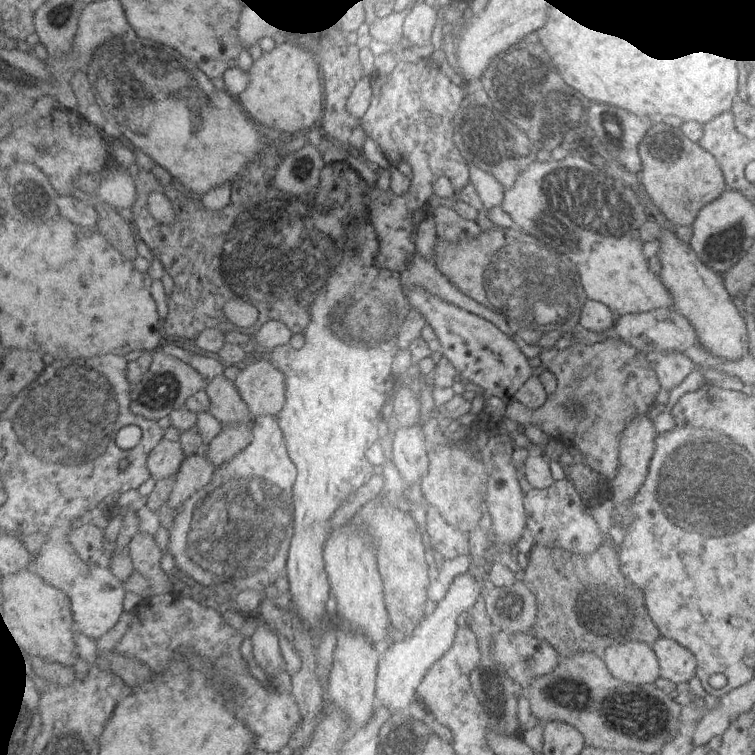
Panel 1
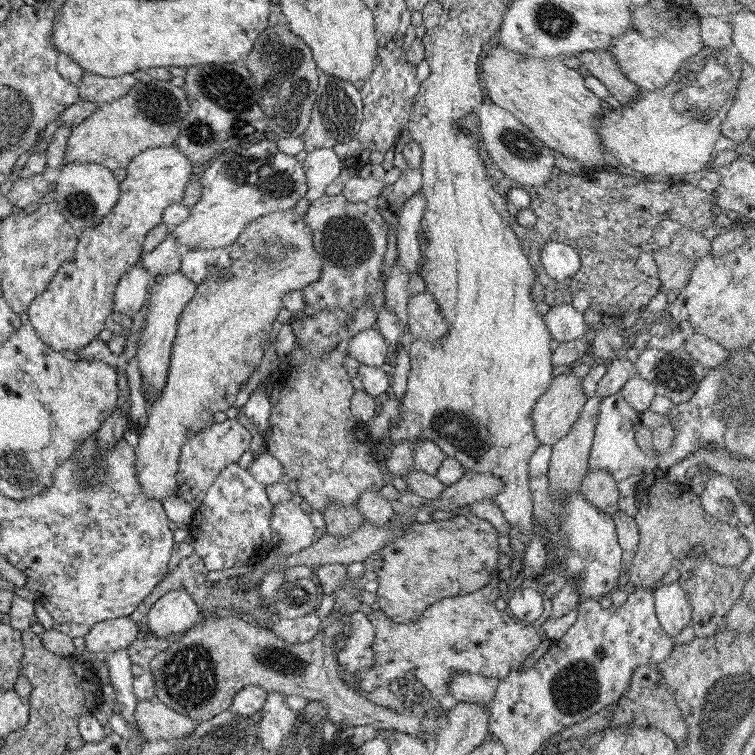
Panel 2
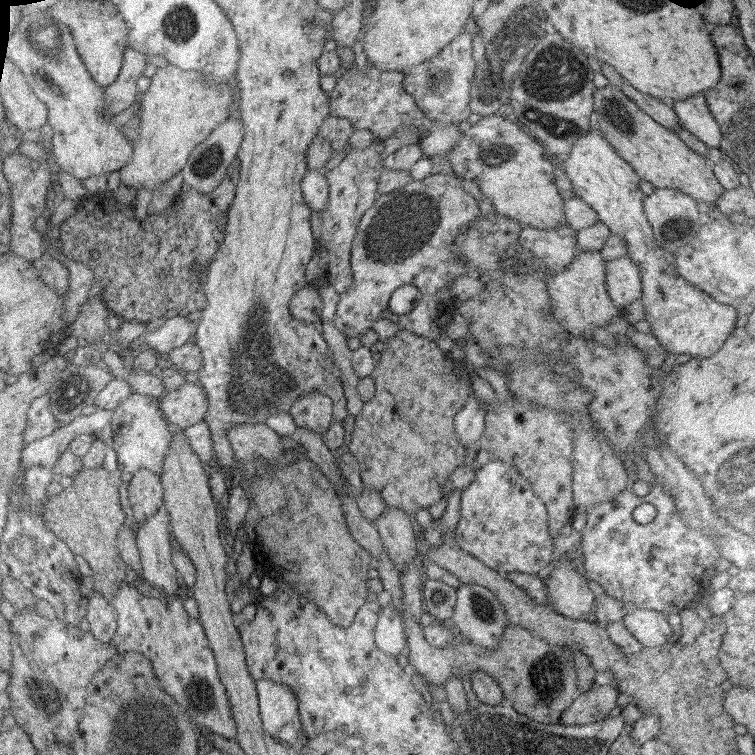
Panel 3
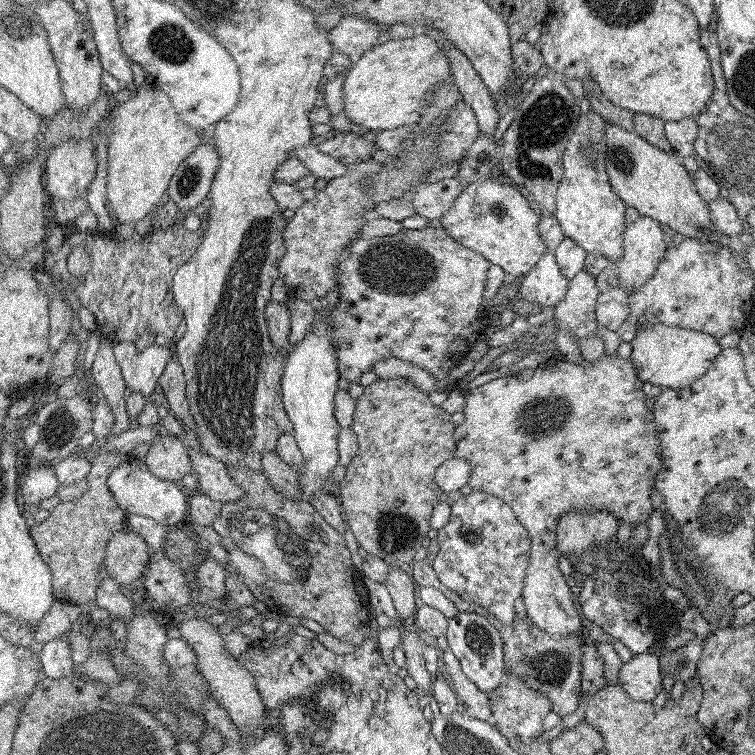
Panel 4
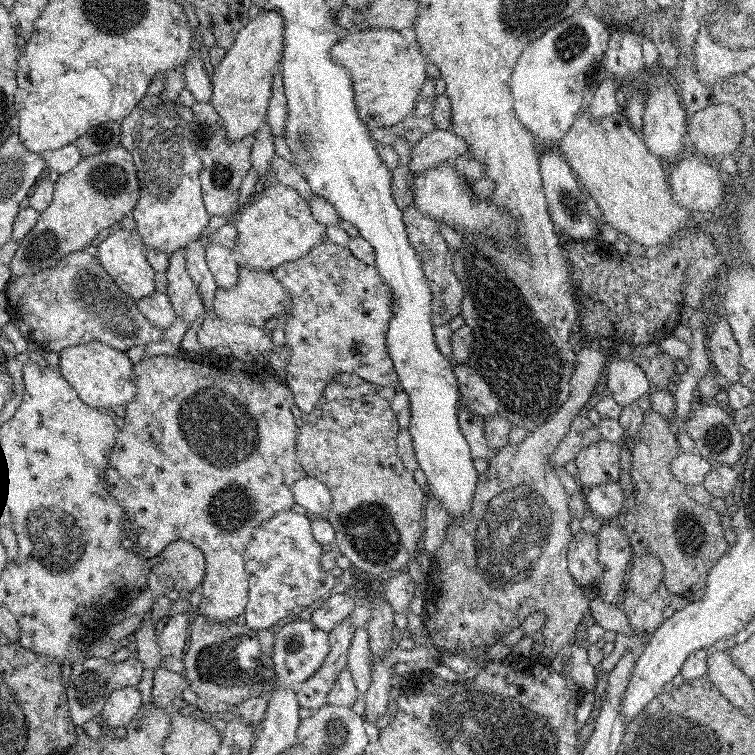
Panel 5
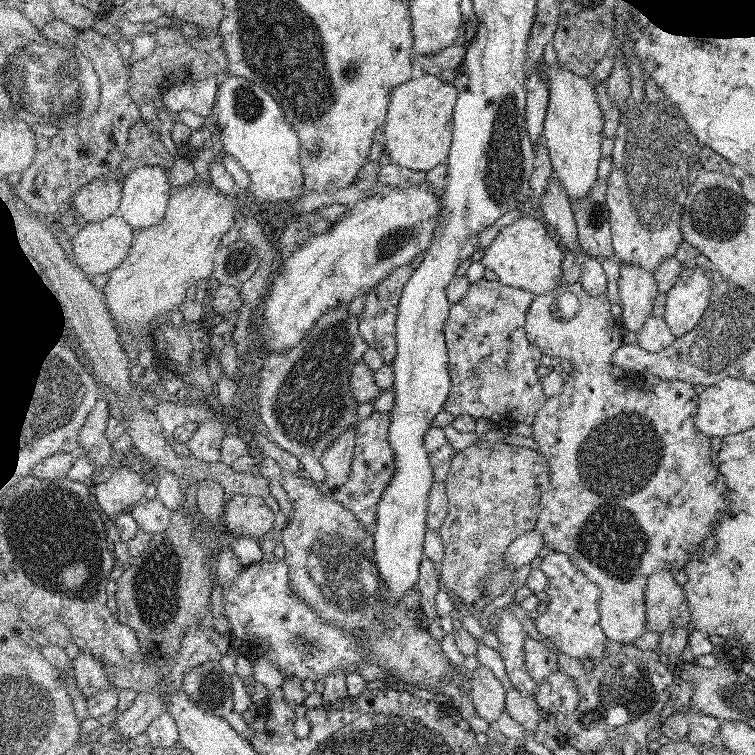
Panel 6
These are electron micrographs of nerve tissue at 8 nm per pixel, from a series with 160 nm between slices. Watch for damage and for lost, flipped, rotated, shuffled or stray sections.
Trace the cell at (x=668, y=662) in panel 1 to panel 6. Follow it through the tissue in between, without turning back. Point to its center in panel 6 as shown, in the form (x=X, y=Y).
(x=739, y=737)

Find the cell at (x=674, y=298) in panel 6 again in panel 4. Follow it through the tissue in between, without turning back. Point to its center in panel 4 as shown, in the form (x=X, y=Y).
(x=645, y=244)

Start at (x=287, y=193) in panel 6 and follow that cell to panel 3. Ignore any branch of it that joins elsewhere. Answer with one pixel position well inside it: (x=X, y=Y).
(x=176, y=19)

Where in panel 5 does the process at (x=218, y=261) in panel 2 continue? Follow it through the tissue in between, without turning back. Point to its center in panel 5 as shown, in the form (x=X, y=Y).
(x=221, y=264)

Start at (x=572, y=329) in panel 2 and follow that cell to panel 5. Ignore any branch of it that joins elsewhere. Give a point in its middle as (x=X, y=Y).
(x=626, y=383)

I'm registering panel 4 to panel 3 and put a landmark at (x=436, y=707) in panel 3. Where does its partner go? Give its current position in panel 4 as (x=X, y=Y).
(x=435, y=727)

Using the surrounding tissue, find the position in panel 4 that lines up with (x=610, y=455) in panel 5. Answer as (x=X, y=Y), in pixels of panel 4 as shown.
(x=155, y=459)

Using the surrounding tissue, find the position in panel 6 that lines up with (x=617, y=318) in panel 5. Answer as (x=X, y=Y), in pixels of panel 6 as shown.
(x=211, y=362)

